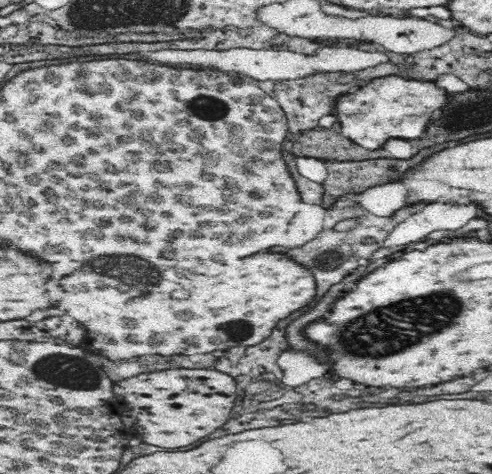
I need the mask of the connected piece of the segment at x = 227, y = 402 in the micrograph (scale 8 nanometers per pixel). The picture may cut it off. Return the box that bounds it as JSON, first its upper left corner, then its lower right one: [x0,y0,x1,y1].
[114,368,236,448]

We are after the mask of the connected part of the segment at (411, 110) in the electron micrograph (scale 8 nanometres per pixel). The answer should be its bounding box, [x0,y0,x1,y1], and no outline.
[333,74,448,148]

